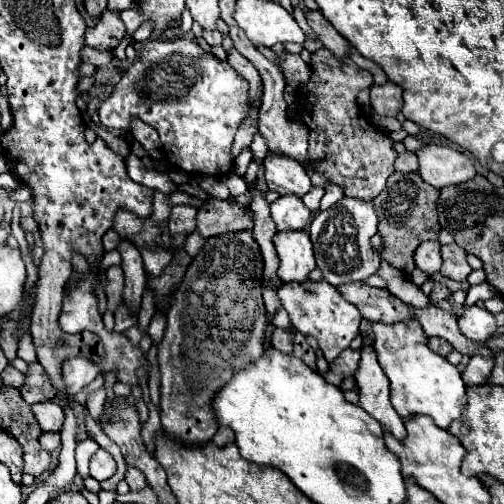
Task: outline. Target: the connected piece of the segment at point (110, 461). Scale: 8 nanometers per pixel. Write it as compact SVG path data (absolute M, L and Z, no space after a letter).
M100 448L100 450L90 458L90 476L100 482L100 480L110 478L114 472L116 472L116 462L114 462L114 458L112 458L106 450Z

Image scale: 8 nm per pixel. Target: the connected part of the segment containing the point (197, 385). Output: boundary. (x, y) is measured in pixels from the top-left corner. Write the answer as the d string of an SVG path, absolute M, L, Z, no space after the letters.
M248 230L206 240L176 288L166 318L166 334L158 344L162 428L182 442L208 442L218 430L212 410L214 396L238 370L258 360L264 352L262 256Z

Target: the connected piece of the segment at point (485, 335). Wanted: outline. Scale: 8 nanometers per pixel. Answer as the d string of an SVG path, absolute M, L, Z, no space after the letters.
M468 306L464 308L462 316L458 316L458 328L472 342L484 342L494 334L496 320L486 308Z

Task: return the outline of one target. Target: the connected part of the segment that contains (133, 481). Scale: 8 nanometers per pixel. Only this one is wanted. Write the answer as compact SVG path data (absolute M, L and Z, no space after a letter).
M128 466L128 468L126 468L126 476L124 476L124 480L128 482L130 490L134 490L134 492L138 492L138 490L142 490L142 488L146 486L146 478L144 478L144 474L142 474L138 468L134 468L134 466Z

